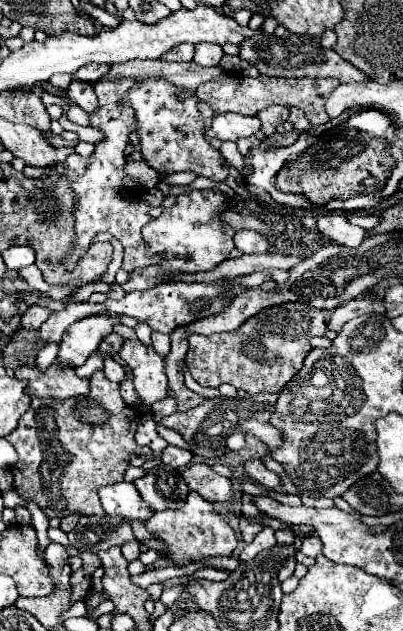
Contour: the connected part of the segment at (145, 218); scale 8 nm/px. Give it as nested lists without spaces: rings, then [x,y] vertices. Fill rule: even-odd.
[[[119,78],[119,80],[105,80],[105,82],[97,82],[95,84],[95,94],[99,98],[99,110],[89,114],[91,118],[91,126],[99,128],[107,134],[105,142],[95,144],[95,152],[89,158],[71,154],[67,156],[65,162],[57,164],[55,168],[45,167],[37,168],[33,166],[25,166],[23,174],[27,174],[29,178],[41,179],[50,173],[65,174],[71,182],[71,190],[75,194],[75,206],[73,206],[73,216],[75,216],[75,232],[77,232],[77,240],[73,244],[73,254],[69,254],[65,258],[65,270],[75,270],[75,262],[85,256],[93,236],[97,232],[111,232],[119,242],[123,245],[123,270],[133,272],[137,268],[145,268],[151,262],[161,262],[161,256],[145,256],[145,242],[141,238],[141,228],[151,220],[149,212],[149,204],[139,196],[139,200],[131,198],[129,192],[125,192],[123,188],[123,166],[125,166],[125,156],[123,150],[129,142],[129,134],[135,132],[137,122],[135,122],[135,114],[133,108],[127,100],[129,90],[133,90],[137,82],[133,78]],[[59,168],[59,171],[56,171]]]

